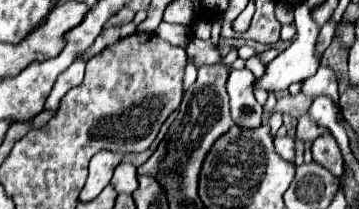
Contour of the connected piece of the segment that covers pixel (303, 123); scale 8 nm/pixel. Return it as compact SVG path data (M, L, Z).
M302 113L302 115L298 117L298 131L296 131L296 137L298 137L298 139L302 139L302 141L314 141L316 137L320 137L320 135L324 135L324 133L328 133L328 131L322 129L322 127L318 127L318 125L308 117L308 113Z

